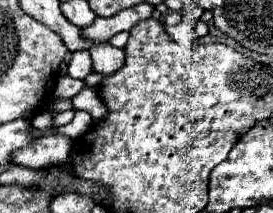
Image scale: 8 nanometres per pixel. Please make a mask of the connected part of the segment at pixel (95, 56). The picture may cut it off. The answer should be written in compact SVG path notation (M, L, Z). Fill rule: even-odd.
M97 44L89 50L91 54L91 60L93 60L93 66L95 66L95 72L101 72L103 76L109 76L109 74L115 74L115 72L103 72L103 66L105 64L115 64L115 62L123 62L125 64L125 52L119 50L119 48L111 48L109 44Z

